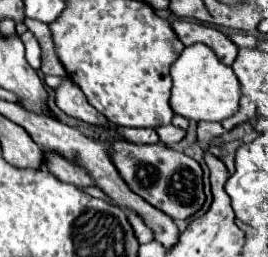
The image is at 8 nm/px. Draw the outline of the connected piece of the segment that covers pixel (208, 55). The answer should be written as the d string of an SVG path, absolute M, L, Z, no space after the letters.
M194 44L194 46L184 48L178 60L172 64L170 76L174 82L170 108L174 114L180 114L196 122L200 120L218 122L218 120L230 118L240 106L240 82L234 70L218 62L216 54L204 44Z

